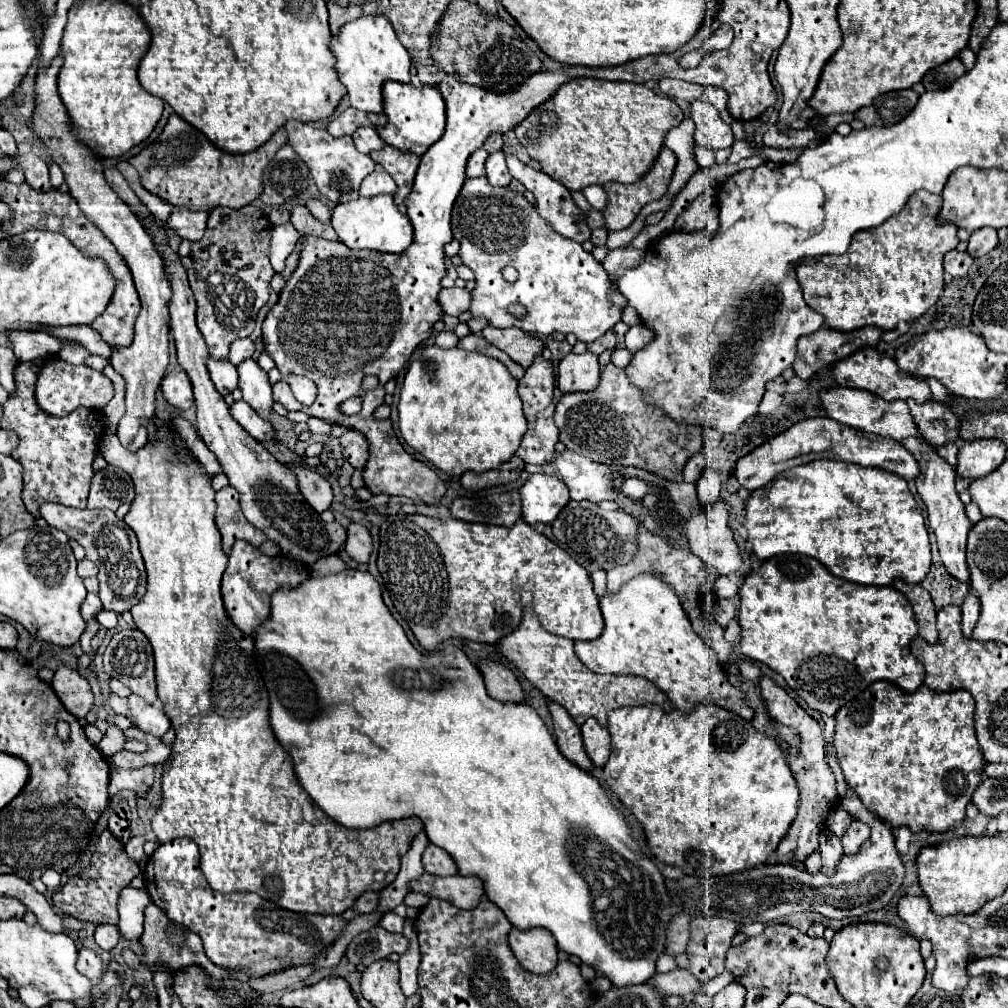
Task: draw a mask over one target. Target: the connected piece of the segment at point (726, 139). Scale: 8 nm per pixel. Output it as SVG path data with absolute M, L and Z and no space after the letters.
M695 100L691 104L691 118L697 126L695 140L701 146L707 146L711 150L719 150L719 148L729 148L733 144L731 126L721 120L717 108L713 108L711 104Z

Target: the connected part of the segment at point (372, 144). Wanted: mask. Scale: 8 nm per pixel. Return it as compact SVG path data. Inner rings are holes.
M365 126L365 128L357 130L357 132L353 134L353 142L355 142L357 150L363 152L363 154L369 154L369 152L373 152L373 150L381 150L381 148L387 146L387 144L379 138L379 134L375 132L375 128L371 128L371 126Z

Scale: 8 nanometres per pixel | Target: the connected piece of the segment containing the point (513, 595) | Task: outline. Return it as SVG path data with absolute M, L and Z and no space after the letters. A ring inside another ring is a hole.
M421 514L387 520L381 526L377 568L397 612L409 622L411 632L425 650L435 650L437 644L449 638L465 638L497 646L501 638L517 630L525 608L535 610L547 632L569 640L595 640L603 632L599 600L593 594L587 570L579 566L563 548L533 530L523 520L519 520L513 528L471 524L455 518L435 520Z

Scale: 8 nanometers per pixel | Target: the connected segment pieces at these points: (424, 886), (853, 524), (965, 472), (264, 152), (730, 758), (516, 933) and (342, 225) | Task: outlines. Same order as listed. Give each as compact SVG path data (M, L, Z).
M423 874L419 880L413 882L413 892L423 892L433 898L441 898L451 902L457 908L471 910L479 904L483 896L483 882L473 876L447 876L437 878L433 874Z
M813 460L781 472L771 484L757 488L745 500L747 542L757 558L767 560L775 554L805 554L825 564L835 576L871 586L889 586L895 578L919 584L931 566L929 532L907 482L881 468L863 468L841 460Z
M981 438L963 444L959 450L957 474L967 478L981 478L993 472L1005 460L1005 444L997 438Z
M171 114L159 138L151 142L147 148L143 148L139 154L131 156L129 164L135 166L135 170L139 172L145 190L173 206L205 212L217 206L241 208L261 196L265 164L269 164L269 160L285 142L287 136L285 130L281 128L261 148L249 154L235 156L219 150L197 128L187 124L177 114Z
M645 704L613 710L607 728L611 732L611 758L603 768L605 782L639 820L651 854L663 864L699 878L757 868L777 850L797 816L799 788L787 766L785 752L773 738L753 732L751 722L733 712L701 704L689 716L677 710L661 716L661 706Z
M511 928L509 946L519 964L533 974L547 974L557 966L557 942L553 934L543 928Z
M379 194L371 198L359 198L353 202L337 204L331 214L331 226L335 228L341 242L345 242L349 248L367 248L377 252L389 252L389 254L401 254L413 240L413 226L405 214L397 210L393 204L393 196Z

